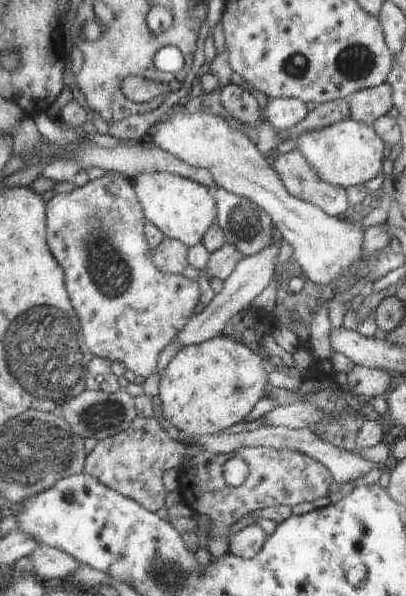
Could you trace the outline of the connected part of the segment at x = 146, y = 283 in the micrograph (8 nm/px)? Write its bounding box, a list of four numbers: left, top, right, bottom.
[47,172,200,379]

